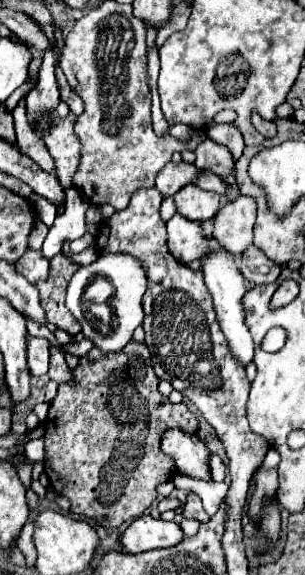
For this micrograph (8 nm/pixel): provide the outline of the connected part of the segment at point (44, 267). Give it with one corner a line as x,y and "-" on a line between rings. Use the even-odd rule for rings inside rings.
27,251
27,253
17,261
17,269
21,271
21,275
27,277
27,281
31,281
31,283
35,285
37,281
49,279
51,261
45,259
41,251

